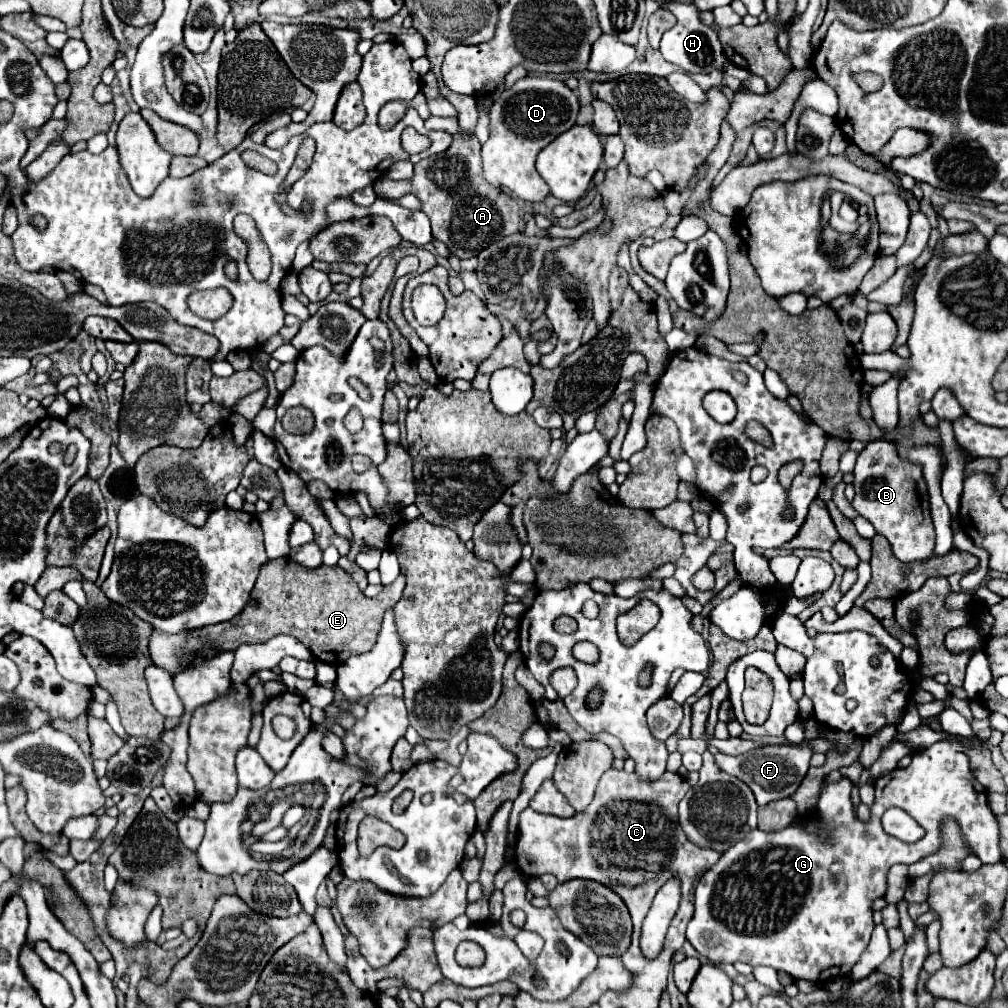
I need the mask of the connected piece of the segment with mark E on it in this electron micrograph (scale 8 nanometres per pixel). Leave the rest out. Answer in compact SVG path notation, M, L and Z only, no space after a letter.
M280 557L262 567L242 613L232 621L196 629L188 641L188 657L196 657L196 649L204 643L212 645L216 651L236 651L244 643L260 643L284 633L312 649L312 655L318 657L318 661L340 665L348 657L368 653L376 645L384 611L398 603L404 589L404 575L400 575L392 585L384 586L376 597L368 598L338 565L306 569L288 557Z

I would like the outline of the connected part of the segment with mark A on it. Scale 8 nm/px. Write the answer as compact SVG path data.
M456 133L444 153L436 153L414 165L412 181L392 181L380 177L374 191L378 197L414 193L422 201L422 211L432 223L432 235L460 259L476 257L480 249L520 231L520 207L514 197L492 187L482 175L480 143L476 137Z

